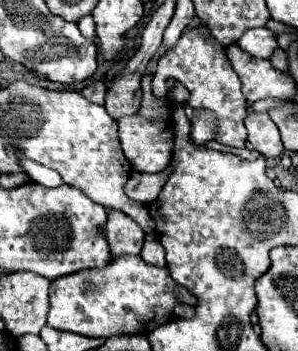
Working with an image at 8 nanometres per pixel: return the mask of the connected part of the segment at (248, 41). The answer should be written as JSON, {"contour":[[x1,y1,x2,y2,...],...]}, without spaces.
{"contour":[[259,27,259,29,249,29,243,33,243,37,237,41,237,45,247,51,253,57,261,57,261,59,269,59,273,55,275,49,279,49,277,43,277,35,273,31,269,31,267,27]]}

